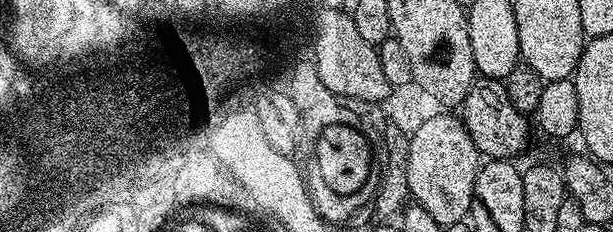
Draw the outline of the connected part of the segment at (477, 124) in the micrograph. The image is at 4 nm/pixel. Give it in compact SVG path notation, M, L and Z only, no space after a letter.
M477 77L470 92L466 92L462 103L462 121L470 140L480 149L481 155L488 160L512 160L528 146L529 115L518 112L510 101L503 81L499 78Z

